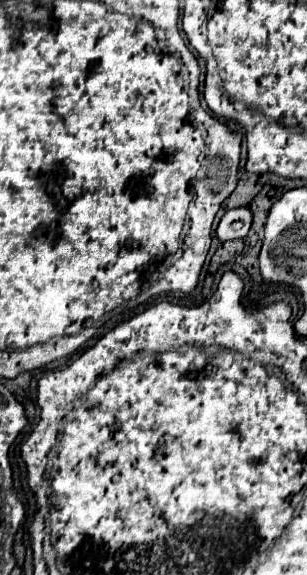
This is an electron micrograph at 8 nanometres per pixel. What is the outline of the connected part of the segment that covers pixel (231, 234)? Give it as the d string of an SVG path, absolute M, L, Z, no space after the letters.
M235 208L235 210L227 210L225 216L221 218L219 226L217 226L217 238L219 242L229 242L229 240L237 240L237 238L245 238L251 226L251 212L249 208Z

